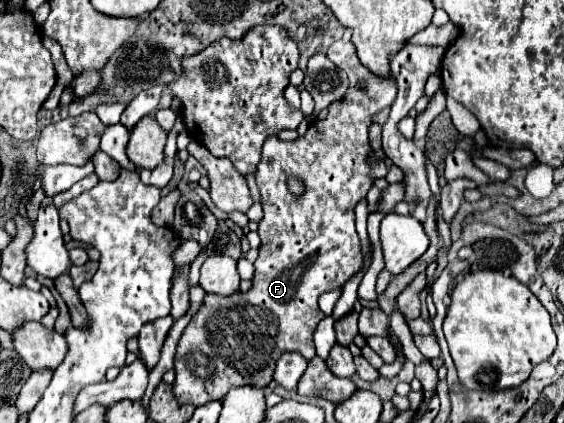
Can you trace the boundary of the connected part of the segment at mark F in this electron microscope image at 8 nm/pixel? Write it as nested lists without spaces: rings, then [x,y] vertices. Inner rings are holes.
[[[348,32],[342,40],[330,46],[328,58],[338,58],[338,66],[350,78],[346,100],[332,104],[328,108],[326,120],[314,120],[306,136],[300,136],[294,142],[284,142],[278,136],[266,138],[262,146],[262,160],[256,168],[256,184],[262,196],[260,204],[264,210],[264,218],[258,224],[262,244],[256,258],[256,278],[252,280],[252,288],[248,292],[236,292],[226,298],[214,294],[204,296],[204,304],[186,326],[176,350],[176,380],[172,390],[180,404],[202,406],[212,400],[222,400],[230,388],[240,386],[264,388],[272,380],[278,358],[286,352],[298,352],[306,360],[312,360],[316,356],[312,332],[316,324],[324,318],[318,308],[318,298],[328,290],[340,290],[346,280],[362,266],[362,246],[354,226],[354,206],[360,198],[366,196],[372,180],[384,178],[388,172],[386,164],[370,166],[366,162],[368,152],[372,150],[368,144],[368,126],[372,124],[372,114],[380,112],[386,106],[392,106],[398,96],[398,86],[392,74],[378,76],[360,62],[354,44],[348,38]],[[290,178],[298,178],[304,184],[302,194],[296,196],[290,192]]]

